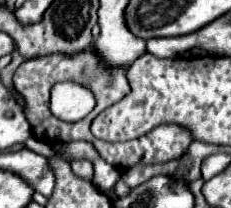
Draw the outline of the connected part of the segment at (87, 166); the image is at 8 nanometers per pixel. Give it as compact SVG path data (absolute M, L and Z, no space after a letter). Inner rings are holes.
M73 159L71 167L77 177L83 177L85 181L93 179L93 163L89 159Z

